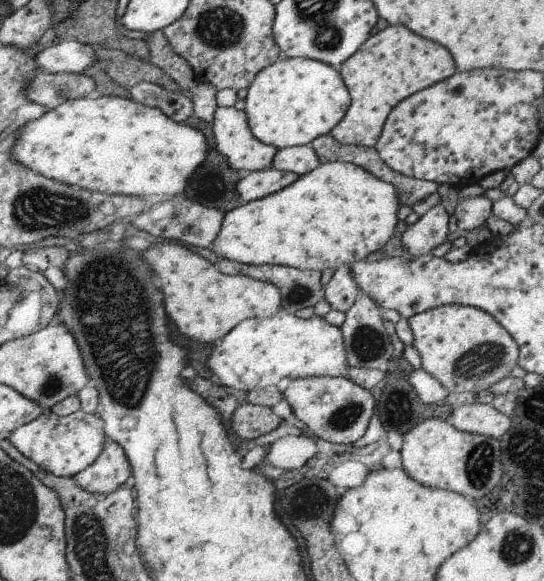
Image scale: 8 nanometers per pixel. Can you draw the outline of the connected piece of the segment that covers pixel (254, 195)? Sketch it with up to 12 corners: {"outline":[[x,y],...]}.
{"outline":[[273,167],[241,174],[239,202],[276,193],[299,175]]}

